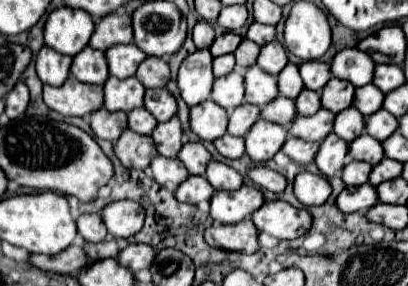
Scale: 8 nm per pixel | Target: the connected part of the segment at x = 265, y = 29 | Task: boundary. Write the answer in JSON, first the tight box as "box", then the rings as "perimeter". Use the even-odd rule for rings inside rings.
{"box":[246,22,276,46],"perimeter":[[[254,22],[250,28],[248,28],[248,34],[246,38],[256,42],[258,46],[264,46],[268,42],[272,42],[276,36],[276,28],[274,26],[266,26],[266,24],[260,24],[260,22]]]}

